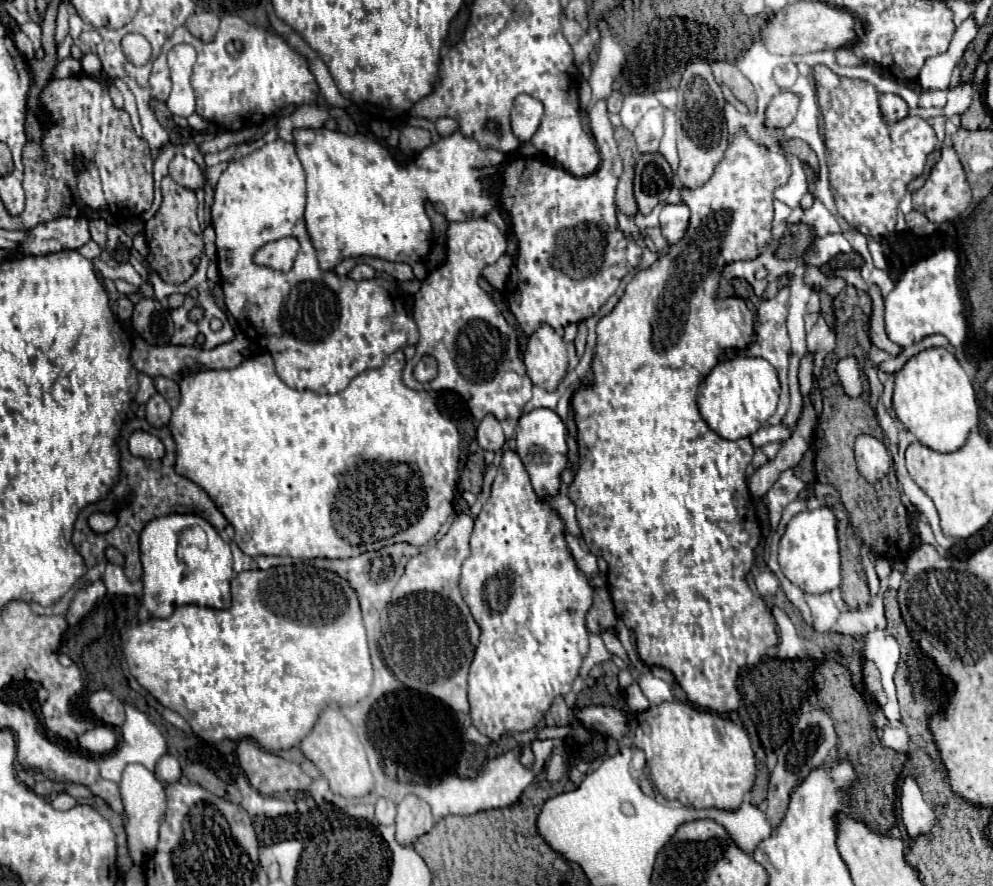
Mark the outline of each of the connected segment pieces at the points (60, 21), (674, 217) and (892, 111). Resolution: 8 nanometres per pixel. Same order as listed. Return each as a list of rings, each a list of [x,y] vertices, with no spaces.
[[[62,3],[58,9],[58,19],[56,19],[56,43],[60,45],[62,39],[68,35],[68,3]]]
[[[664,205],[660,213],[660,229],[668,245],[680,243],[690,223],[690,209],[686,205]]]
[[[886,93],[886,95],[880,95],[880,111],[882,111],[882,117],[884,121],[890,125],[890,123],[896,123],[900,119],[904,119],[908,115],[908,105],[904,103],[904,99],[900,99],[898,95],[892,95],[892,93]]]

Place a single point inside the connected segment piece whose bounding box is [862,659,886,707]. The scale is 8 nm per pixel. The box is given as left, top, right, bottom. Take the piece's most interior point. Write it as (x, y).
(872, 683)

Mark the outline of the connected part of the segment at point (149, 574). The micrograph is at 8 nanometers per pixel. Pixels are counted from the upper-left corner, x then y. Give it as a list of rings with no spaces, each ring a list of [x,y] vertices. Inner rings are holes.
[[[164,515],[160,519],[154,519],[148,523],[140,535],[140,559],[144,567],[142,583],[144,583],[144,605],[148,607],[152,617],[170,617],[172,611],[180,605],[200,605],[200,607],[212,607],[212,609],[228,609],[230,607],[230,581],[232,581],[232,553],[228,543],[222,541],[222,537],[216,533],[216,529],[204,521],[198,515]],[[202,527],[208,535],[208,547],[200,551],[198,547],[184,547],[180,541],[180,533],[184,529]]]

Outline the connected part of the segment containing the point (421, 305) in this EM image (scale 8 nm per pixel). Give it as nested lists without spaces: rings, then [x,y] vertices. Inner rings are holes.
[[[464,221],[464,223],[450,223],[448,227],[448,261],[446,265],[432,271],[420,291],[416,293],[414,303],[414,323],[418,325],[420,339],[416,343],[416,355],[412,361],[406,363],[404,369],[404,385],[414,389],[450,389],[460,393],[474,419],[484,419],[488,413],[496,415],[496,419],[518,419],[522,415],[522,407],[532,397],[532,383],[526,375],[526,367],[520,359],[516,331],[506,323],[500,315],[496,303],[486,295],[478,284],[480,277],[480,261],[470,257],[466,251],[466,243],[470,241],[472,233],[480,229],[490,233],[492,239],[492,253],[488,259],[482,261],[482,267],[498,261],[506,253],[506,235],[490,221]],[[424,355],[436,355],[438,361],[438,375],[428,383],[420,383],[414,379],[412,371],[416,363]]]

